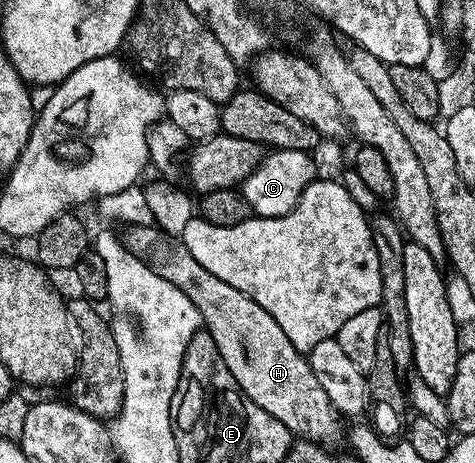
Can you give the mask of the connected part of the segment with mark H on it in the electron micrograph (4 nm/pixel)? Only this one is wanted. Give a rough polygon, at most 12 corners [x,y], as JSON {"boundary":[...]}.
{"boundary":[[129,225],[125,248],[188,295],[242,395],[300,438],[341,419],[272,314],[179,237]]}

